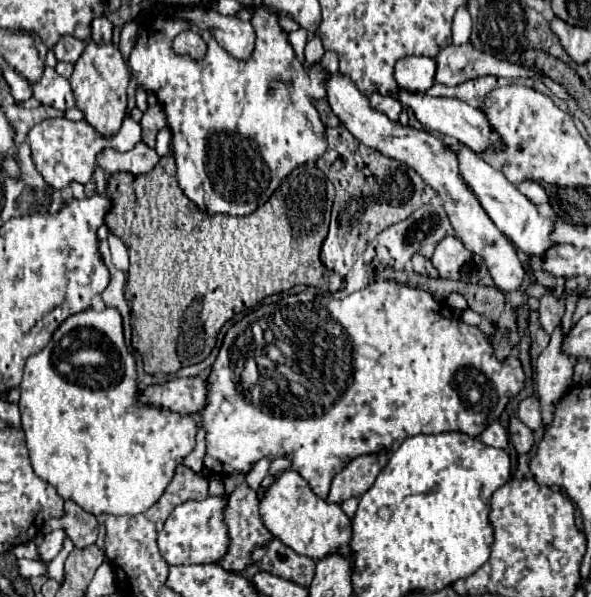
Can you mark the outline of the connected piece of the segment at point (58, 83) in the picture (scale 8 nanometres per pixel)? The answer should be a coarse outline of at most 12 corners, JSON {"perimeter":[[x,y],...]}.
{"perimeter":[[53,68],[33,84],[33,96],[57,110],[75,106],[69,80]]}

